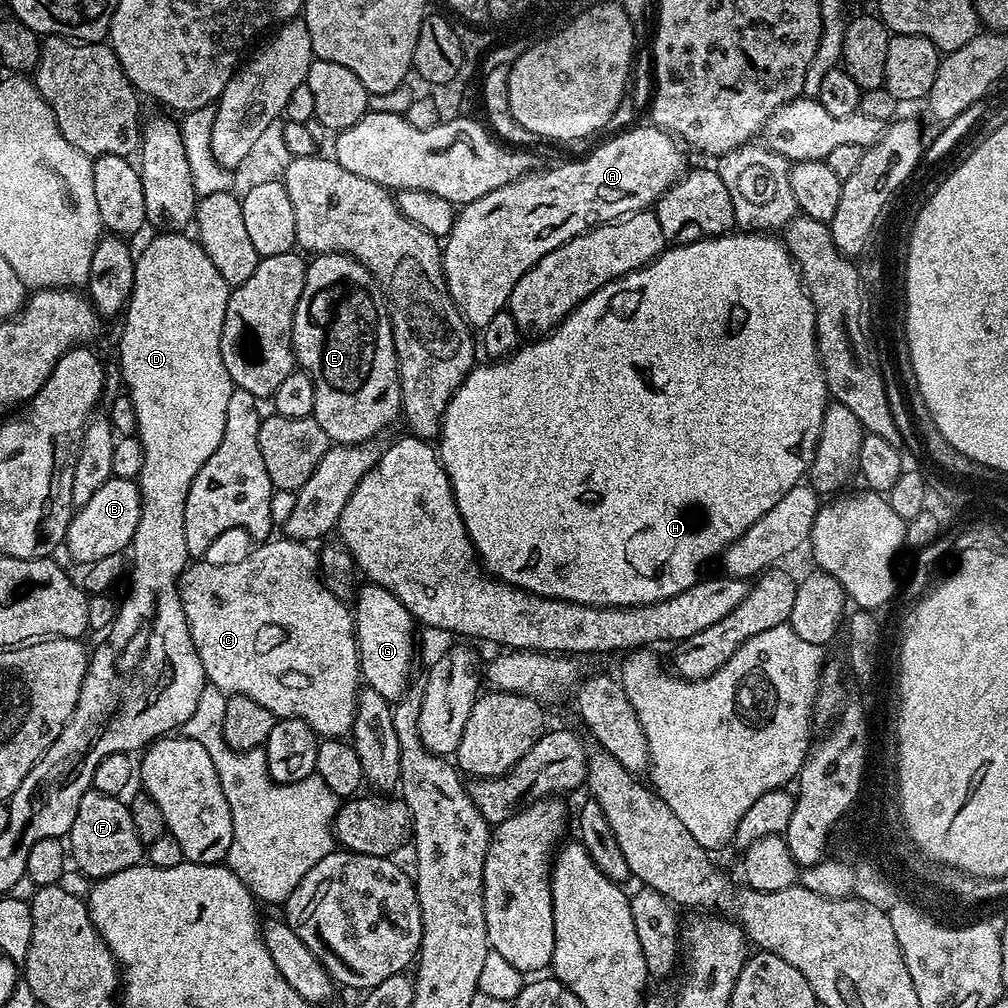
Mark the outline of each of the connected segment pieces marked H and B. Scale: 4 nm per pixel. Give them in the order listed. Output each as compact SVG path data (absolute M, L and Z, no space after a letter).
M733 230L723 236L711 236L698 242L665 247L664 251L646 267L635 268L633 272L627 272L626 275L611 280L606 286L590 294L590 298L582 301L562 323L557 324L547 334L532 338L536 340L530 341L529 344L528 341L521 343L520 347L509 356L484 362L488 364L477 363L468 373L450 398L444 417L440 419L438 455L440 464L446 470L449 482L452 483L452 493L462 514L462 522L466 526L470 542L476 547L476 555L482 561L483 567L495 579L502 580L514 588L520 588L523 592L533 592L535 596L545 596L551 600L565 600L571 604L585 604L595 608L637 608L643 604L662 602L694 586L696 581L701 579L700 567L707 560L712 560L715 556L717 559L728 545L733 544L746 530L750 530L750 526L754 526L754 522L758 522L758 518L762 518L766 510L776 505L782 494L786 494L807 477L818 446L824 415L830 403L828 383L824 377L824 368L820 364L820 351L816 345L816 307L808 296L804 281L800 279L800 269L797 268L792 253L788 251L787 244L783 239L776 237L775 240L772 236L775 235L765 234L763 231Z
M113 476L90 497L90 502L79 505L72 513L72 521L64 535L63 547L81 566L92 564L98 558L121 554L131 545L140 517L140 486L136 480Z

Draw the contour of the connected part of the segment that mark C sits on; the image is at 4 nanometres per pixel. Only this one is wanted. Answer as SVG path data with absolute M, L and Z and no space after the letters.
M272 538L257 543L249 556L244 556L241 560L232 560L229 564L211 564L211 559L208 558L189 563L183 576L180 577L178 591L182 610L186 614L186 622L190 626L190 638L194 642L194 650L198 650L198 658L202 662L204 679L226 694L245 695L246 698L258 702L259 706L264 706L270 714L274 714L279 719L306 721L319 737L327 739L347 737L351 733L355 720L356 702L360 690L359 656L353 613L345 601L336 598L326 588L324 580L320 576L319 553L309 543L287 538L276 539Z

